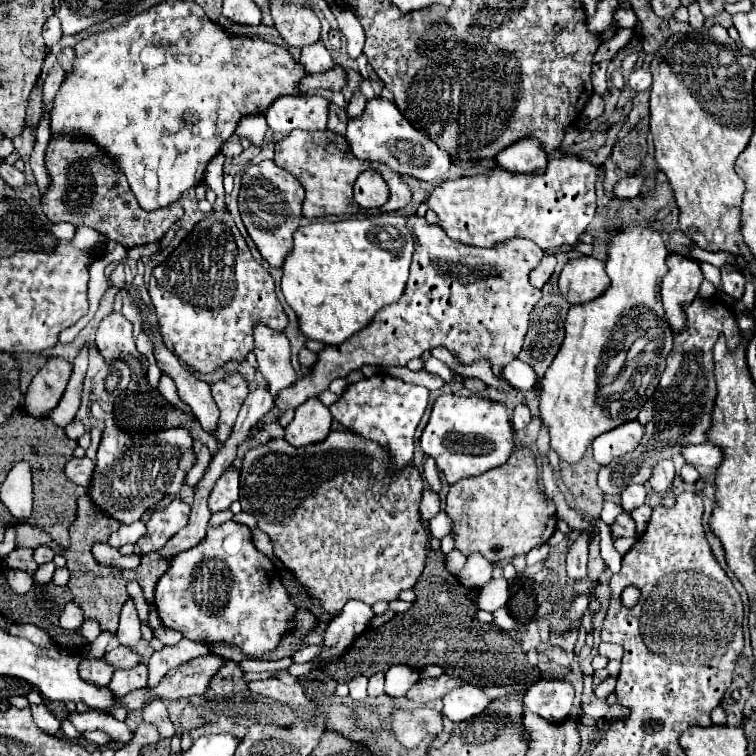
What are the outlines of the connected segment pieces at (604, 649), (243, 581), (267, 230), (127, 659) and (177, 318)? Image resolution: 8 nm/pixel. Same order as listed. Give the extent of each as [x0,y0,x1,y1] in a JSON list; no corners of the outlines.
[[600,644,624,660],[154,520,298,656],[238,160,304,268],[102,646,140,668],[150,154,288,374]]

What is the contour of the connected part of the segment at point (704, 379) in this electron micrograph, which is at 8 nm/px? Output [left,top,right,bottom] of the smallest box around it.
[598,296,742,494]

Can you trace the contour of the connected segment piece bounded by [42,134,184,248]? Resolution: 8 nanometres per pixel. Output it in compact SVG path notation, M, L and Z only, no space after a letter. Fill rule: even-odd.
M52 134L46 150L46 170L52 184L42 196L44 214L56 224L70 222L74 226L90 226L124 248L158 242L184 215L179 201L153 212L140 210L118 164L104 156L98 144L84 134Z

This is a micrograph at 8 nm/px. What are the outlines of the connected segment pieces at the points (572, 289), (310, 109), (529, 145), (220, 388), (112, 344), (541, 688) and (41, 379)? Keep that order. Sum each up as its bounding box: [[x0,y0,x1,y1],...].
[[558,256,610,304],[266,96,330,134],[496,138,548,174],[210,374,248,442],[96,312,136,362],[524,680,574,724],[26,358,72,418]]

